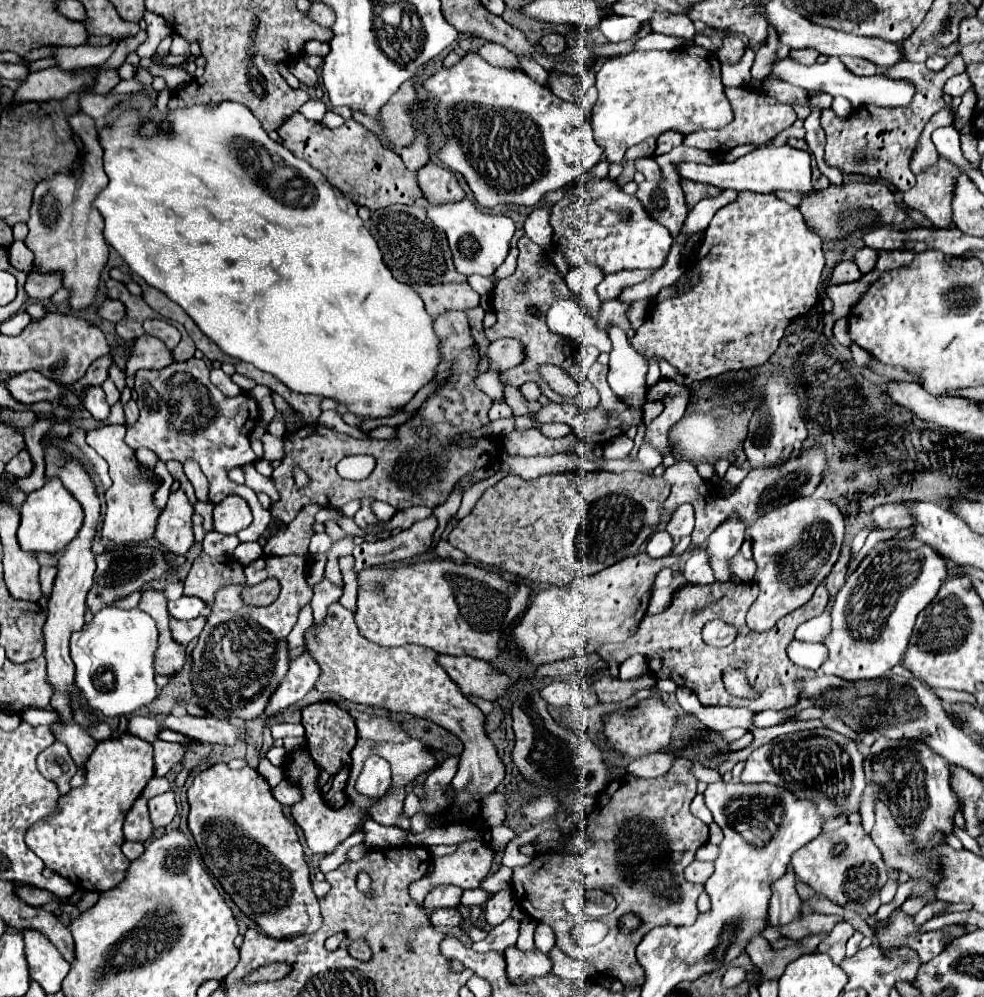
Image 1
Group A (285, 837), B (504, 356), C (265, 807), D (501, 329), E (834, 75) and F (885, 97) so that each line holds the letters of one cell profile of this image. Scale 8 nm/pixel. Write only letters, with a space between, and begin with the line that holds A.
A C
B
D
E F

